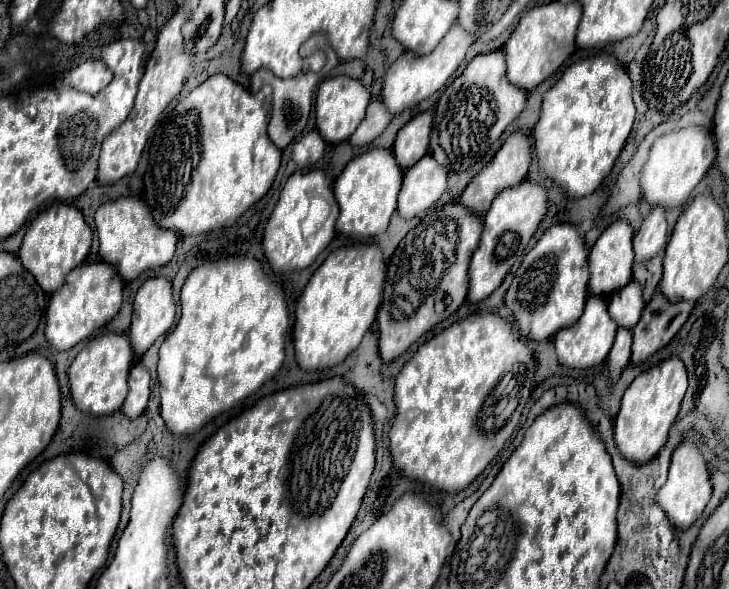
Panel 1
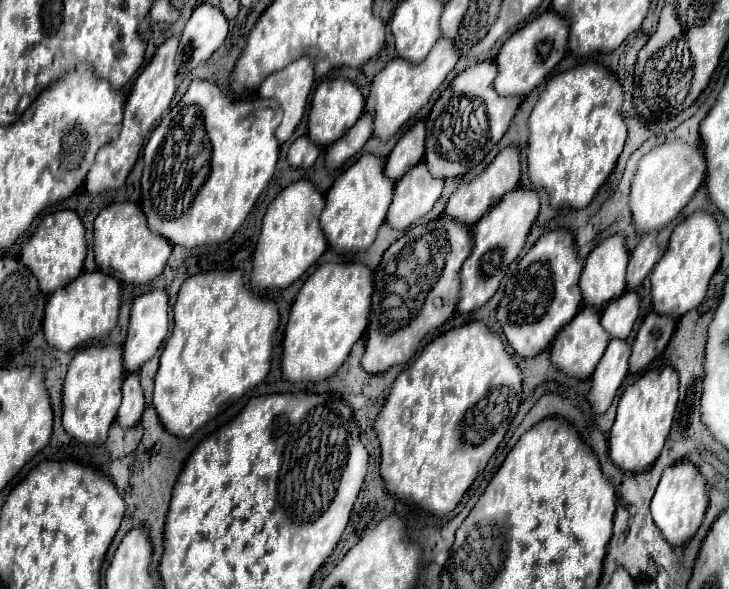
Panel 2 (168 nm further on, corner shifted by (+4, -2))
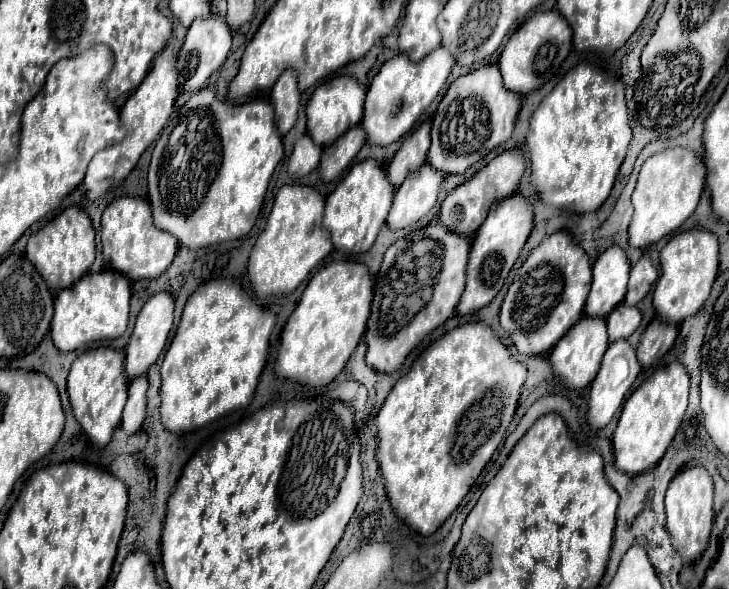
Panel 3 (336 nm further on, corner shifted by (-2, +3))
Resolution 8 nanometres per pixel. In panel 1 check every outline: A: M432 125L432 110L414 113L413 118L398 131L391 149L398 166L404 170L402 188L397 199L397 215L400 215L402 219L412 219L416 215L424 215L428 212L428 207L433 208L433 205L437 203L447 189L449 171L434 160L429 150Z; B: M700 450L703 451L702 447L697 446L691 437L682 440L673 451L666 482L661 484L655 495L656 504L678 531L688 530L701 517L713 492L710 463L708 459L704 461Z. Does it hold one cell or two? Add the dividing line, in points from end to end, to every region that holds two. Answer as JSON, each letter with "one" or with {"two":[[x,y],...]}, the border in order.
{"A":{"two":[[429,153],[426,153],[404,171]]},"B":"one"}

